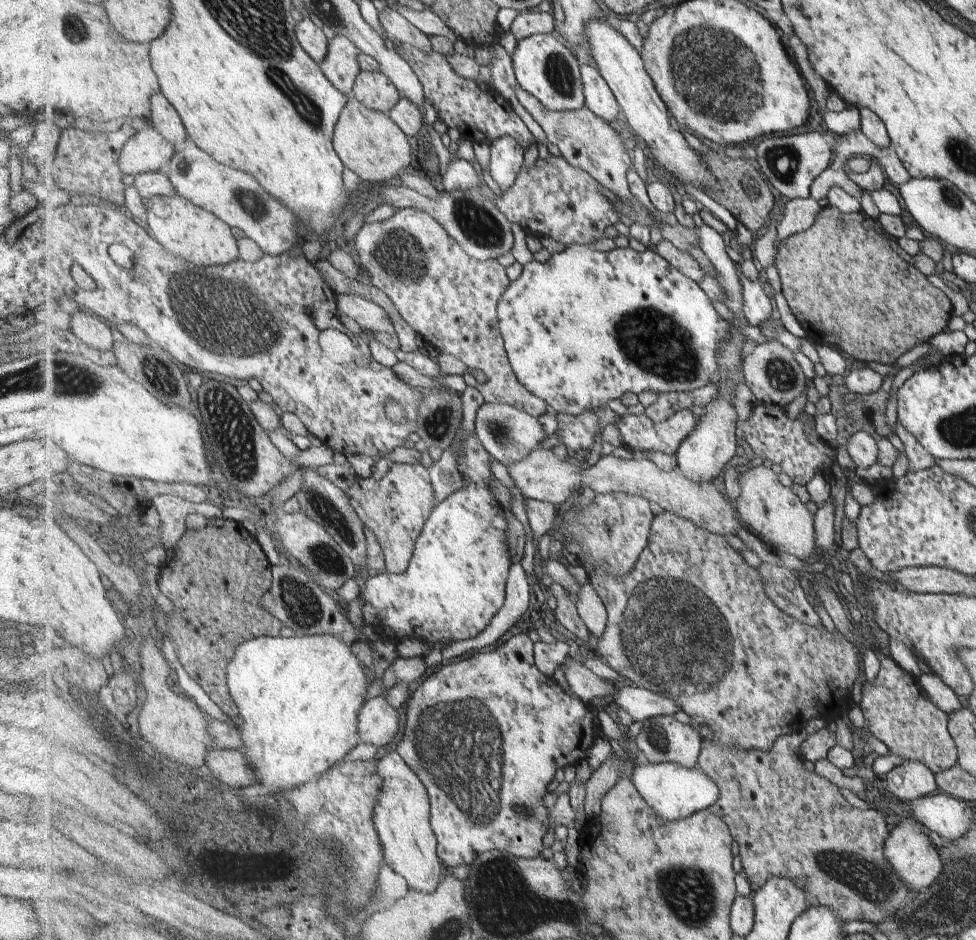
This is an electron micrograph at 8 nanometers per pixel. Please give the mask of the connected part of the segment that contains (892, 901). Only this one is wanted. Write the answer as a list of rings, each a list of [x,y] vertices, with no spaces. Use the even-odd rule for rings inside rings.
[[[805,730],[781,736],[771,750],[741,750],[705,739],[698,766],[721,790],[719,800],[708,809],[725,820],[738,843],[742,873],[755,892],[771,876],[785,876],[799,884],[807,894],[807,907],[831,906],[843,922],[861,920],[881,922],[896,910],[910,906],[915,894],[887,864],[885,847],[890,820],[878,808],[861,810],[849,804],[839,786],[803,768],[801,746],[809,738]]]

